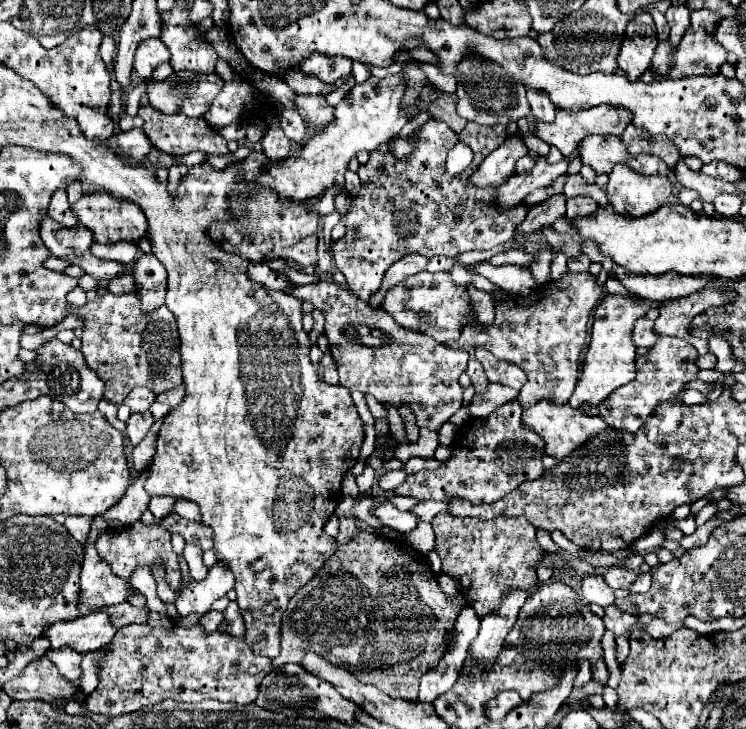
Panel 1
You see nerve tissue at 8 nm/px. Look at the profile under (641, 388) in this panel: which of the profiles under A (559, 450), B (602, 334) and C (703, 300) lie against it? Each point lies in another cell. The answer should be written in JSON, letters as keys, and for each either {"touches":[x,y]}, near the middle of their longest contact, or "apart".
{"A":{"touches":[594,415]},"B":{"touches":[615,389]},"C":{"touches":[683,339]}}

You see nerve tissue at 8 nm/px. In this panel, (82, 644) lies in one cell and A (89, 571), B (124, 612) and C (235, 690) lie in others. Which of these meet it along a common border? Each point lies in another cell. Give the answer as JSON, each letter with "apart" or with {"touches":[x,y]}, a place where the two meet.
{"A":{"touches":[91,611]},"B":{"touches":[110,620]},"C":{"touches":[110,640]}}

